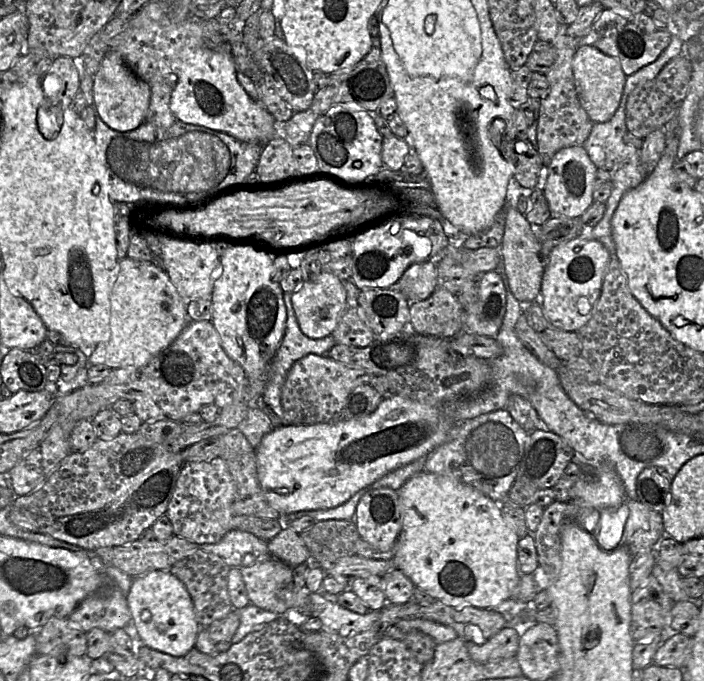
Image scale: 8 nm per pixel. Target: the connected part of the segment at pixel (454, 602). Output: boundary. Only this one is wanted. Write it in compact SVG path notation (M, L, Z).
M425 471L411 477L397 492L400 497L403 521L400 534L395 543L392 561L394 567L402 571L413 582L415 587L419 587L427 592L434 600L439 600L449 606L472 605L479 608L493 609L503 601L511 598L521 575L517 563L519 537L504 518L500 503L493 501L479 490L462 483L452 476L438 475Z

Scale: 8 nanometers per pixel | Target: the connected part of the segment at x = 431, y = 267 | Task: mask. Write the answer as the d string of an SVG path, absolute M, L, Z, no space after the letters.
M435 261L410 265L397 282L397 288L410 303L425 300L437 288L437 267Z

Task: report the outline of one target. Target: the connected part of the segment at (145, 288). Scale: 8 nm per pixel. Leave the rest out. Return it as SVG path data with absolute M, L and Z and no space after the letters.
M129 257L119 260L118 276L110 293L111 335L87 357L89 365L106 365L112 370L145 366L188 324L186 303L164 269L151 261L137 261Z

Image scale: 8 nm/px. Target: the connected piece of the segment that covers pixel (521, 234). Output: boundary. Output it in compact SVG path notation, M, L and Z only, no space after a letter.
M508 208L504 226L504 236L500 246L500 257L514 297L521 304L535 302L541 291L544 273L541 245L531 232L530 223L516 208Z

